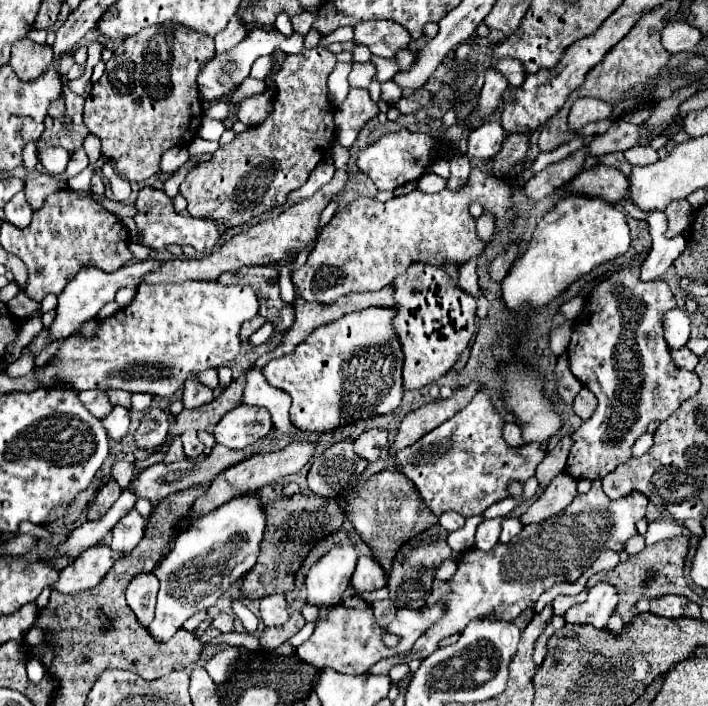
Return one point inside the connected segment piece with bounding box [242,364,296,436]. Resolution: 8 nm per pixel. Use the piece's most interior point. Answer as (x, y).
(257, 392)

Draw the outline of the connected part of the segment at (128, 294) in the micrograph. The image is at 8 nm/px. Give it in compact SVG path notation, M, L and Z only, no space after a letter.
M128 286L128 288L120 288L120 292L116 294L116 302L118 302L118 306L120 308L124 308L124 306L128 306L132 300L134 300L134 296L136 296L136 290L138 290L138 286Z

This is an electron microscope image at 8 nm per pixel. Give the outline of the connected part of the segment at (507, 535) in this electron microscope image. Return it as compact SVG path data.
M508 516L508 518L502 522L502 532L500 532L498 542L502 542L502 544L510 542L510 538L512 538L512 536L516 536L520 530L522 530L520 520L518 520L518 518L514 518L514 516Z

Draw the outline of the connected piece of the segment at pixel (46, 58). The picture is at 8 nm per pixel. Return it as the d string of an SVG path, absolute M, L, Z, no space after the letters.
M30 38L12 44L10 66L20 80L36 80L36 76L44 74L44 68L48 68L52 60L54 52L48 44L36 44Z

